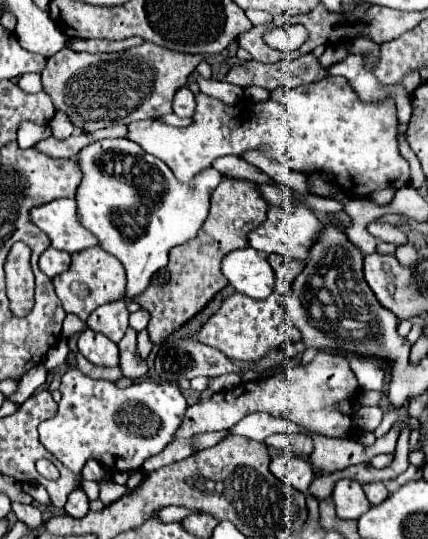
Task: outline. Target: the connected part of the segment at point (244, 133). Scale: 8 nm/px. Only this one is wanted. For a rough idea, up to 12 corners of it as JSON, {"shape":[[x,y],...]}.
{"shape":[[344,77],[228,107],[194,123],[134,121],[126,139],[182,183],[222,155],[268,147],[322,169],[350,199],[408,185],[396,105]]}

